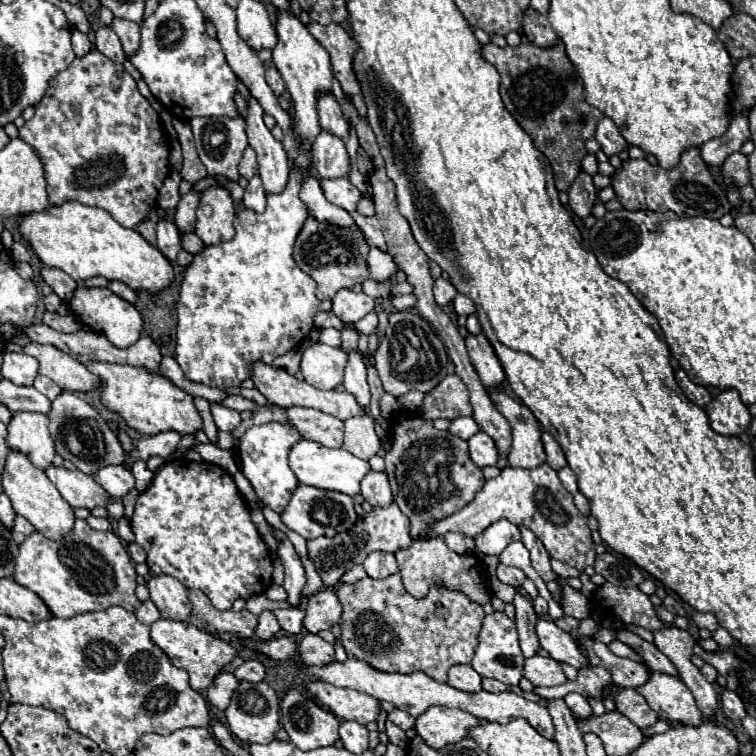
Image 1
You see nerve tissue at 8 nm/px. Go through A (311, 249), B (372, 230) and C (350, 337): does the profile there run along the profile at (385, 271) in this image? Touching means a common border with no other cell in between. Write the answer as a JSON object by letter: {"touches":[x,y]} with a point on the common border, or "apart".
{"A":{"touches":[366,263]},"B":{"touches":[378,247]},"C":"apart"}

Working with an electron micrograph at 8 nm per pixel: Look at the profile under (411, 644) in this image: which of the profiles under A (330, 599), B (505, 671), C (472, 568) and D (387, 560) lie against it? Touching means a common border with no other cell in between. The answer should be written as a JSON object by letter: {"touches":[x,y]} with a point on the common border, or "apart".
{"A":{"touches":[339,603]},"B":{"touches":[477,638]},"C":{"touches":[432,586]},"D":{"touches":[381,578]}}

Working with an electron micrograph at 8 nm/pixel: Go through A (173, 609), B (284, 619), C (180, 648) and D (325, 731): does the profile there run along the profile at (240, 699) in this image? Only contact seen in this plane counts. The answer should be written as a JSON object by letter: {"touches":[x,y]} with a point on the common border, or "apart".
{"A":"apart","B":"apart","C":"apart","D":{"touches":[279,714]}}

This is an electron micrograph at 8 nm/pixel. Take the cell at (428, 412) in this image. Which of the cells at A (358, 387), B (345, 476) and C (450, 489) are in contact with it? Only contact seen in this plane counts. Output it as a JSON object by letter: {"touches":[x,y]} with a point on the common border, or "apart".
{"A":"apart","B":"apart","C":{"touches":[423,418]}}

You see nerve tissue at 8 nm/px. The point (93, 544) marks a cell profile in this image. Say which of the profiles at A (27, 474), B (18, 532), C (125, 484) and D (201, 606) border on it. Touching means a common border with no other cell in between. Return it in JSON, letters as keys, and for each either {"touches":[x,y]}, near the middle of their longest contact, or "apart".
{"A":{"touches":[60,537]},"B":{"touches":[27,536]},"C":"apart","D":"apart"}

